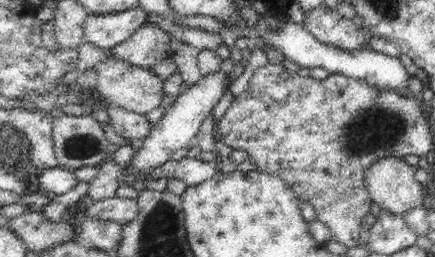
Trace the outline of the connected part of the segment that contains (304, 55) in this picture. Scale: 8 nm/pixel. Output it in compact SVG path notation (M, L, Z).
M289 18L279 31L275 33L270 32L263 36L266 43L270 43L270 46L276 48L280 55L285 58L290 58L292 62L299 64L303 68L324 68L329 73L340 73L344 76L366 80L366 83L383 90L394 90L394 93L398 95L410 96L408 91L408 80L412 77L406 71L406 68L401 63L400 57L392 57L381 52L374 51L372 48L366 46L362 50L356 50L354 52L348 52L341 48L334 48L333 46L326 46L322 44L320 40L314 38L312 33L304 26L294 23Z

